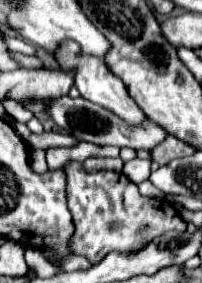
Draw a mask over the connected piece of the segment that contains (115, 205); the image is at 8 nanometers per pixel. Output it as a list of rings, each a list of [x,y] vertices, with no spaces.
[[[82,163],[66,165],[68,175],[68,207],[74,217],[74,251],[90,259],[90,263],[102,261],[108,253],[138,253],[154,237],[174,229],[184,233],[186,221],[178,215],[176,207],[166,199],[148,199],[138,193],[124,173],[82,173]]]

